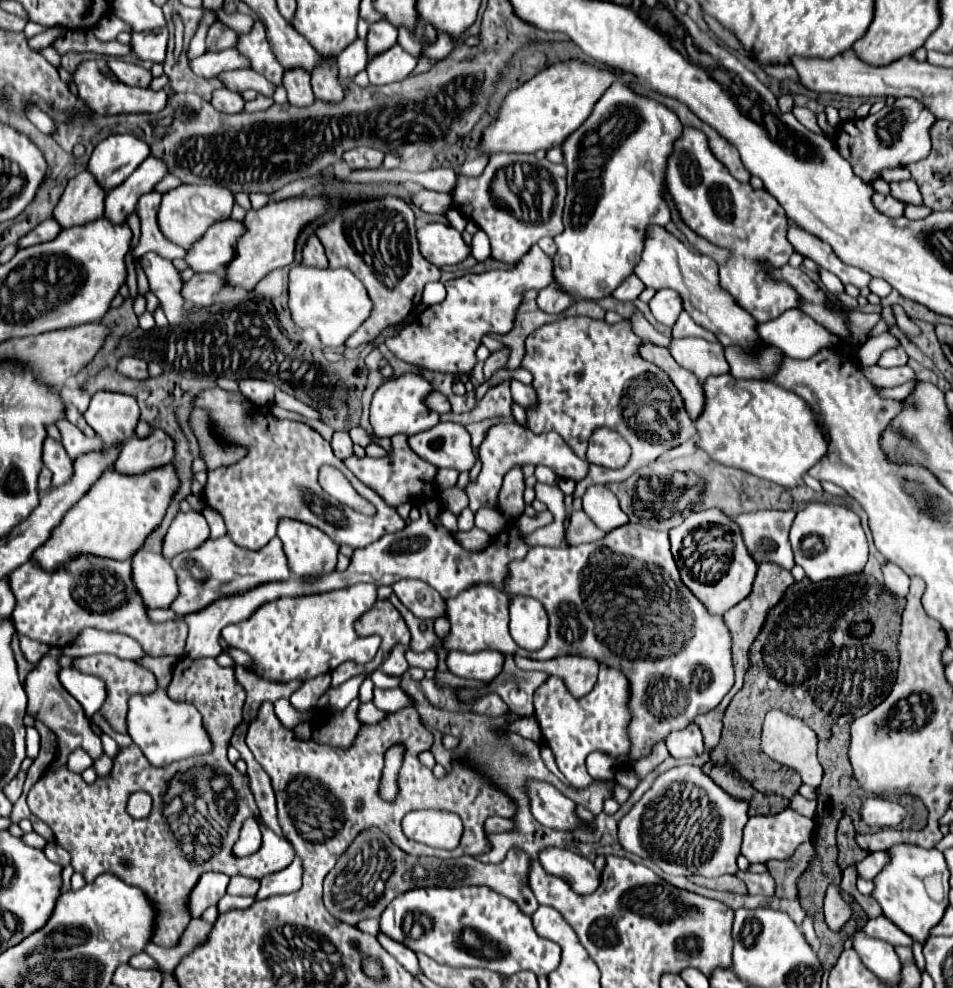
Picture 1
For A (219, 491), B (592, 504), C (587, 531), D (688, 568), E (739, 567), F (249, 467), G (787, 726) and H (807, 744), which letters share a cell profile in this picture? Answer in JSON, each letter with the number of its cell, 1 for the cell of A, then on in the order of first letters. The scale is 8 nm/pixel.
{"A":1,"B":2,"C":3,"D":4,"E":4,"F":1,"G":5,"H":5}

